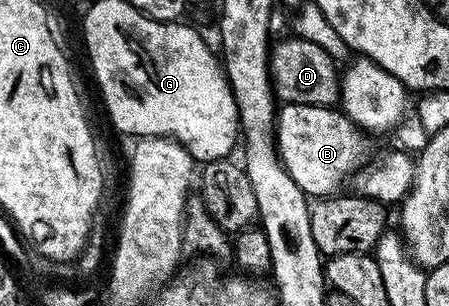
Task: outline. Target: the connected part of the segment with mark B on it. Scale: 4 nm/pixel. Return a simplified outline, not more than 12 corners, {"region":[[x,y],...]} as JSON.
{"region":[[284,104],[276,151],[309,198],[339,193],[373,159],[343,111]]}

